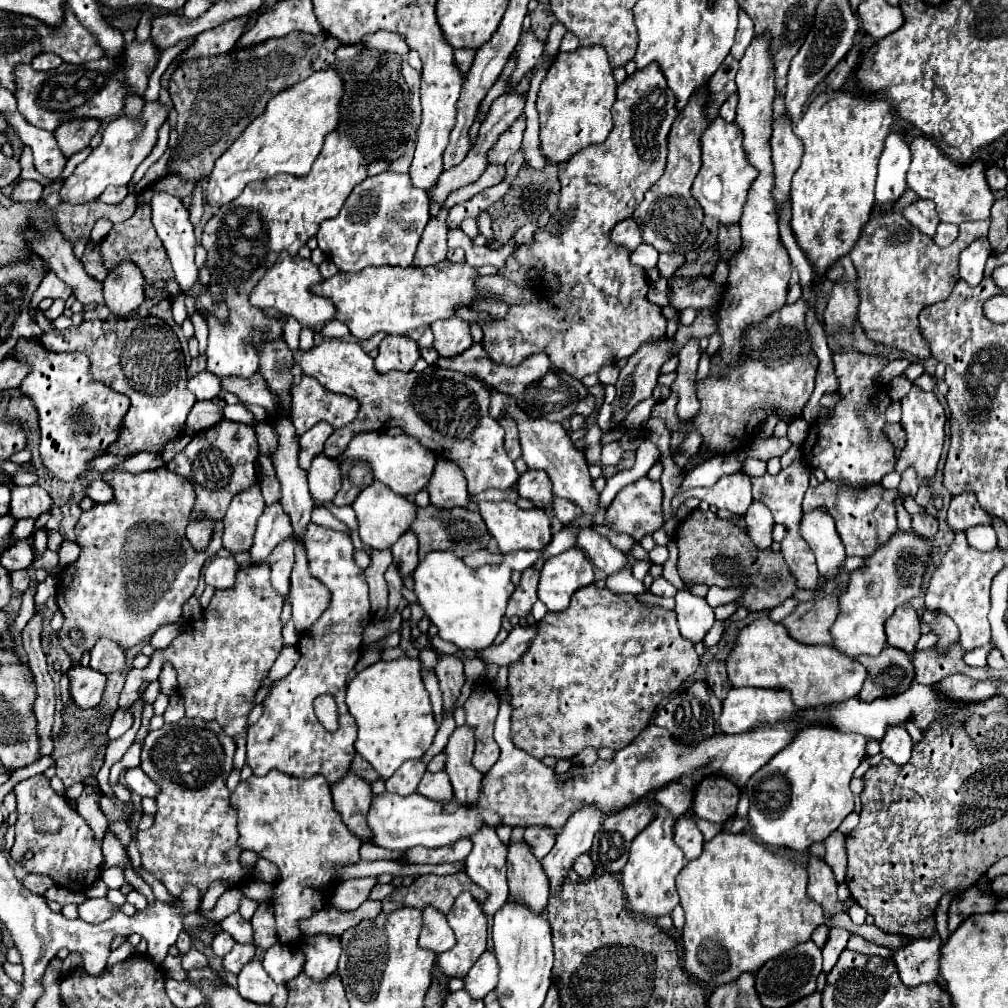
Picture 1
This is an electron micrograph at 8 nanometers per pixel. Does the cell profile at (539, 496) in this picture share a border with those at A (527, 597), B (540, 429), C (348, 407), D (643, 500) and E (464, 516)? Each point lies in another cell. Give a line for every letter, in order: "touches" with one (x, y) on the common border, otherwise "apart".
A: apart
B: touches (547, 476)
C: apart
D: apart
E: apart

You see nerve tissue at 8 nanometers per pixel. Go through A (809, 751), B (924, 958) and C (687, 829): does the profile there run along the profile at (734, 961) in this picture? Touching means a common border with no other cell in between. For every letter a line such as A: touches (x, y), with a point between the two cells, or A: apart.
A: touches (760, 841)
B: touches (902, 946)
C: touches (700, 854)

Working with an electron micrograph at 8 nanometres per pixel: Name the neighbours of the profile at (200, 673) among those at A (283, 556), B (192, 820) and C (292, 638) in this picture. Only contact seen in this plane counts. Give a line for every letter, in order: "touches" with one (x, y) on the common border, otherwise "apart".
A: touches (270, 580)
B: touches (211, 720)
C: touches (281, 637)

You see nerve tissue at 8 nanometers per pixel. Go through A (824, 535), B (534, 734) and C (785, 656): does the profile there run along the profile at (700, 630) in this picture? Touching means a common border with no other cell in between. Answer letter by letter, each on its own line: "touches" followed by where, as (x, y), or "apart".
A: apart
B: touches (679, 629)
C: apart

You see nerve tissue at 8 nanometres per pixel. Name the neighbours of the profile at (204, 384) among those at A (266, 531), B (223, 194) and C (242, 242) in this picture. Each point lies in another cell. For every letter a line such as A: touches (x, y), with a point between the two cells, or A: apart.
A: apart
B: apart
C: touches (213, 375)

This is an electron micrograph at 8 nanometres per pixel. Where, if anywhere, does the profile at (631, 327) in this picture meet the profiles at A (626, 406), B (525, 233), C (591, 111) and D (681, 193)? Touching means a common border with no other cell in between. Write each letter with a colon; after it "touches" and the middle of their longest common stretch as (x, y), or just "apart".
A: touches (645, 343)
B: touches (531, 239)
C: touches (609, 131)
D: touches (664, 168)

